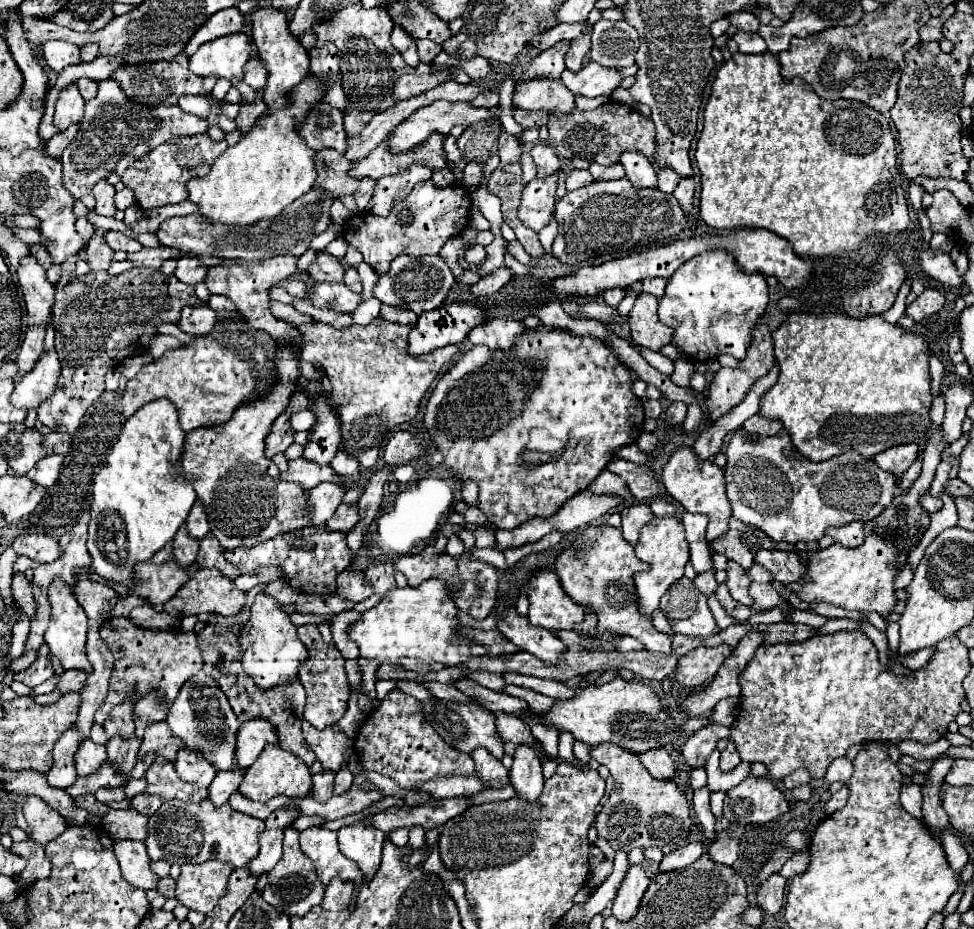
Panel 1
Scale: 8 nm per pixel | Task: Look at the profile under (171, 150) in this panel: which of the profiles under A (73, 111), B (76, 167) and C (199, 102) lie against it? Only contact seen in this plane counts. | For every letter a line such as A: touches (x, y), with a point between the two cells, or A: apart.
A: apart
B: touches (160, 144)
C: apart

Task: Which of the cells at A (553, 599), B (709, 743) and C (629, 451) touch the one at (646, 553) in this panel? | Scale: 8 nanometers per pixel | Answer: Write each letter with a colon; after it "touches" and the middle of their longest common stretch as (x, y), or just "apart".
A: apart
B: apart
C: apart

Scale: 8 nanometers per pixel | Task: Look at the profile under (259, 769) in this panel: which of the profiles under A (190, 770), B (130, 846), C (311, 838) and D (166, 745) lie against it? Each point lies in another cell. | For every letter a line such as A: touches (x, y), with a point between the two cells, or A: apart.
A: apart
B: apart
C: apart
D: apart

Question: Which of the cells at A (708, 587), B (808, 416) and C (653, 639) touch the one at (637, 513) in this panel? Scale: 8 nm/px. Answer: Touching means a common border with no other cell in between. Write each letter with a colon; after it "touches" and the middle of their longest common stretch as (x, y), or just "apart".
A: apart
B: apart
C: touches (625, 539)

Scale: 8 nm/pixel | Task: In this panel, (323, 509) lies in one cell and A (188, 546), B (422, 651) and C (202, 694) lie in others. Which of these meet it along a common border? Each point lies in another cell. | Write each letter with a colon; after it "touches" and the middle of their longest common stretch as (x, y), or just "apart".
A: apart
B: apart
C: apart

